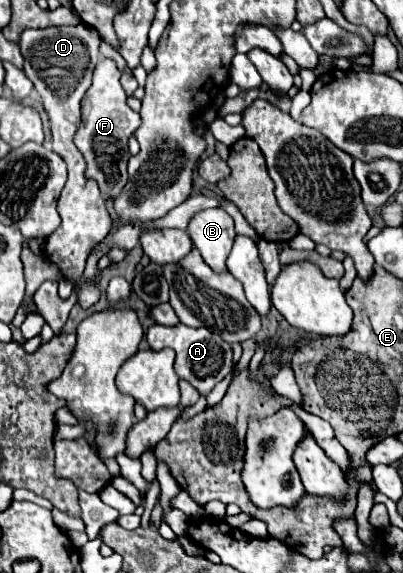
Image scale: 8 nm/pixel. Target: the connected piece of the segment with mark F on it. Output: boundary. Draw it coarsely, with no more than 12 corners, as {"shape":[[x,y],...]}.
{"shape":[[112,59],[94,69],[74,143],[104,199],[128,179],[126,105]]}

